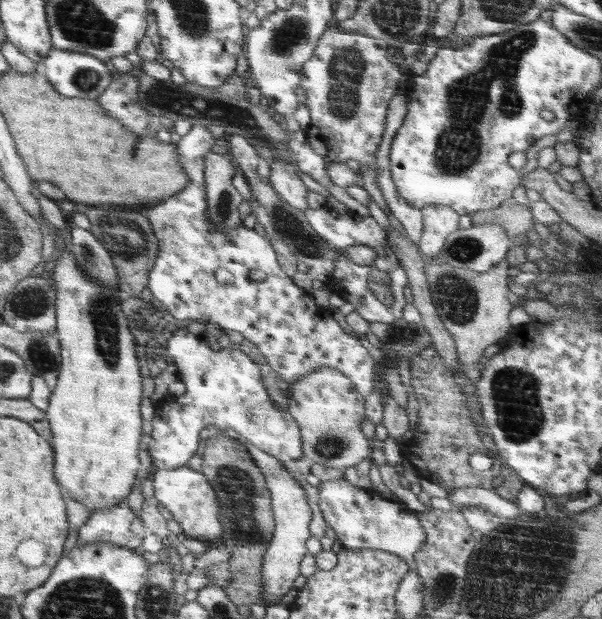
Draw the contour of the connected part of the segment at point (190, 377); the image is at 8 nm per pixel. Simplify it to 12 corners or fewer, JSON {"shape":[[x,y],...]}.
{"shape":[[186,329],[164,347],[186,391],[155,405],[144,445],[157,469],[187,465],[199,431],[303,457],[296,418],[259,366]]}

